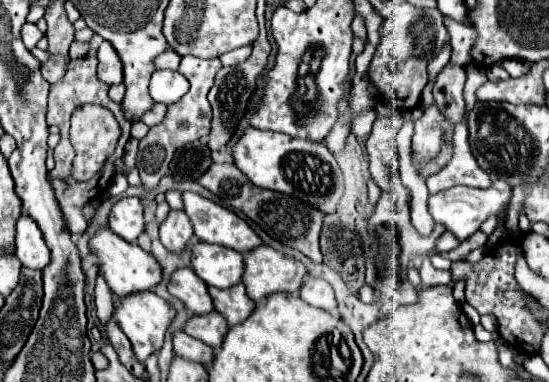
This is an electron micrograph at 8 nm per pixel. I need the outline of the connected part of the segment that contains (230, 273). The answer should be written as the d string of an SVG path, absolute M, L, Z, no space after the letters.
M196 242L190 256L196 276L216 288L230 288L240 282L244 272L242 260L244 258L240 252L208 242Z

